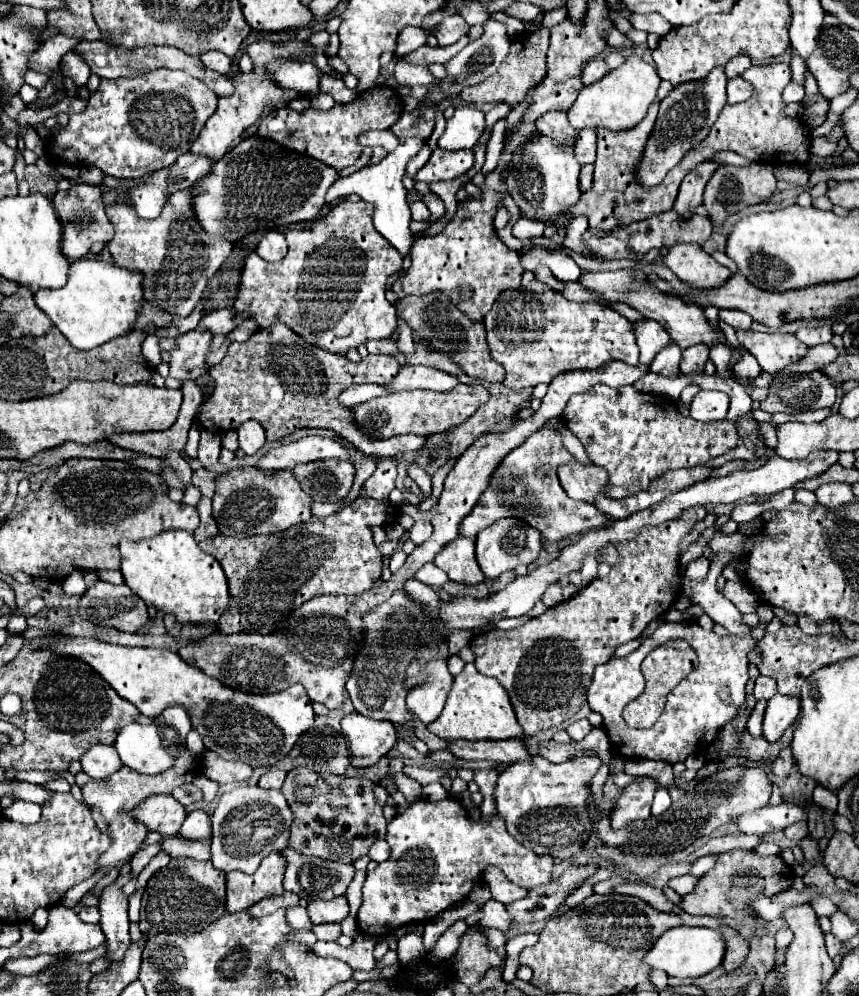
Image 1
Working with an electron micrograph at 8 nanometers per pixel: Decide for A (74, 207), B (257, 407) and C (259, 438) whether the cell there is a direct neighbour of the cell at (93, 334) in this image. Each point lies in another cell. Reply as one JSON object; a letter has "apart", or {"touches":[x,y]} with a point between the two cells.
{"A":{"touches":[80,259]},"B":"apart","C":"apart"}

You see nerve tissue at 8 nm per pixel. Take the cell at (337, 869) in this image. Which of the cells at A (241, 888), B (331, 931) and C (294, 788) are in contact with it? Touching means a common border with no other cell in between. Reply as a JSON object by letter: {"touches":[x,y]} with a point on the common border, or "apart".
{"A":{"touches":[285,869]},"B":"apart","C":{"touches":[317,856]}}

